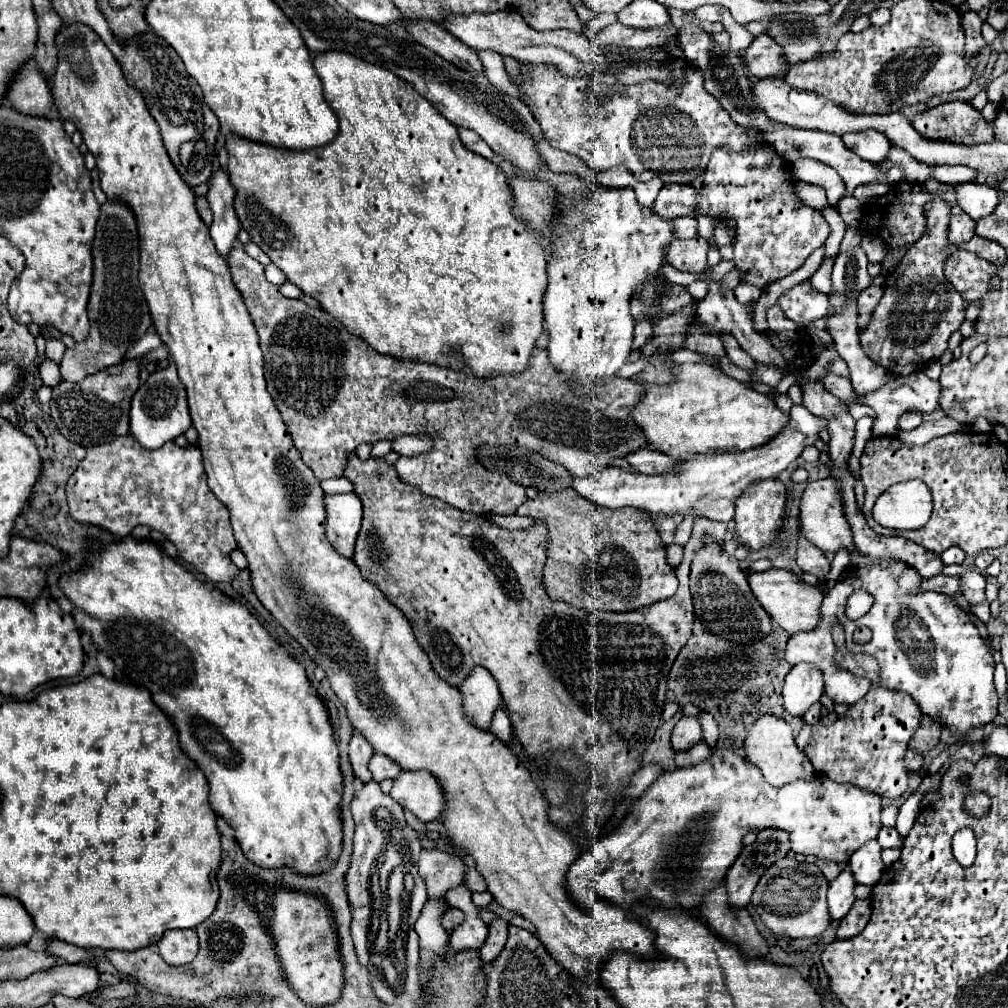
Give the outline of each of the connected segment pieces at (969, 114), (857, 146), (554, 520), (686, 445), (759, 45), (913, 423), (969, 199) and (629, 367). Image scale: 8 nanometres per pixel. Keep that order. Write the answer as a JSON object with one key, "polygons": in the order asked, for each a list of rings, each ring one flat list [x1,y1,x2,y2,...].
{"polygons":[[[949,101,949,103,941,103,937,107,931,107,927,111,921,111,913,117,913,127,933,139,933,141,953,141,953,143,963,143,963,145,977,145,981,141,993,141,993,123,985,121,981,117,981,113,969,103,969,101]],[[877,131,847,133,841,139,843,139,843,143,845,143,847,149,851,149,853,153,857,153,861,159,873,161,873,163,883,161,885,153,889,153,889,149,893,147,893,145,889,145,889,141,885,141,885,135,877,133]],[[563,489,561,493,539,493,533,501,525,501,517,515,529,515,545,523,551,531,551,543,547,549,545,563,545,589,549,597,561,599,579,607,587,613,591,611,633,611,645,605,669,599,677,591,675,569,665,559,665,547,653,529,653,521,645,519,645,511,625,507,609,509,593,505,589,499,581,497,575,489]],[[685,363,675,365,673,375,673,385,645,387,641,405,633,409,633,419,645,429,649,445,673,459,757,449,789,423,789,413,783,413,773,399,735,381,719,367]],[[759,35,745,51,745,65,753,77,779,77,787,75,787,61,783,47,769,35]],[[907,411,899,417,899,429,901,431,911,431,923,423,923,415,917,411]],[[959,183,955,185,955,189,957,189,957,203,973,221,979,221,991,215,997,207,999,193,989,185]],[[655,352,650,356,638,359,636,362,626,363,621,367,621,369,618,370,616,375,630,379,630,377,645,369,645,367,649,365,649,363,652,361,653,357,655,357,656,354,657,353]]]}

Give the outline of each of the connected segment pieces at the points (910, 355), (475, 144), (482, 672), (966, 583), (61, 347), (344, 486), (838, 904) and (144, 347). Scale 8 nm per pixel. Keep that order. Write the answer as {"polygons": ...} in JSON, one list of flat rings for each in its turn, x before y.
{"polygons":[[[935,197,925,203,925,235,905,253,901,263,887,275,887,287,879,301,869,327,861,333,863,351,881,367,893,375,909,375,917,369,925,369,929,361,939,359,951,333,965,321,967,301,955,289,947,289,943,275,943,263,951,251,947,243,951,207,945,199]],[[459,129,459,137,461,137,461,143,465,143,469,147,469,151,485,157,485,159,491,159,493,157,493,151,491,147,473,131,467,131,467,129]],[[475,667,459,687,463,695,463,711,483,731,491,729,491,719,501,707,499,687,487,669]],[[952,564,943,567,941,571,943,575,949,575,949,577,959,577,961,579,961,593,967,597,969,603,981,603,985,601,985,577,979,573,979,571,971,571,971,569,965,569,963,565]],[[51,339,46,341,45,357,60,363,63,358,66,346,59,340]],[[345,477,323,480,320,482,320,485,327,494,349,493,354,491,353,484]],[[849,867,835,881,829,883,827,907,829,907,831,919,843,919,845,913,851,909,851,905,855,903,855,897,853,897,855,885,857,883,853,881,853,875,849,873]],[[149,327,147,329,147,333,133,345,133,347,129,347,127,349,127,353,125,353,125,359,137,359,137,357,141,357,143,353,147,353,147,351,153,351,153,349,157,349,157,347,161,347,163,345,163,341,159,339,159,335,157,335,157,331,153,329,153,327]]]}

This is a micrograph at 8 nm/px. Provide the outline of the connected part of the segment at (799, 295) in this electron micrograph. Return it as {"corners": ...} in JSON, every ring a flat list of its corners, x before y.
{"corners":[[799,283,781,295,777,305,787,319,797,323,799,327,805,327,811,321,825,317,829,297,817,289,811,289,807,283]]}

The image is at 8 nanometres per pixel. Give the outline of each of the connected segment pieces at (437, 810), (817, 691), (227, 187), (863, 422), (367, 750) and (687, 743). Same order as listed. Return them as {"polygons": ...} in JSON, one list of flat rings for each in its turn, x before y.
{"polygons":[[[401,771,391,797,425,823,439,819,447,805,445,791,431,771]],[[799,663,791,667,785,677,783,701,791,715,803,715,823,695,823,675,811,663]],[[223,169,215,171,213,177,209,179,209,193,207,193,207,201,213,211,213,223,209,229,215,247,223,259,229,255,229,249,233,247,233,241,237,239,237,233,241,229,235,217,233,197,235,197,235,187,231,185,229,175]],[[863,417,857,421,857,427,855,427,855,447,851,451,851,459,849,459,849,469,853,471,861,471,861,465,859,465,859,455,865,447,865,443,871,439,871,425,873,425,873,419,871,417]],[[355,731,351,737,351,743,349,743,349,759,351,759,357,779,361,779,363,783,371,781,371,771,367,765,369,765,369,759,373,757,373,753,375,751,373,751,371,743,361,733]],[[681,717,677,721,677,725,673,727,673,735,671,735,673,749,685,751,699,741,701,741,701,725,699,725,697,717]]]}

